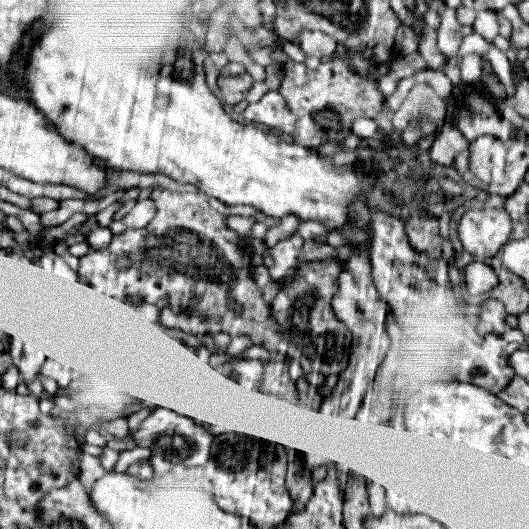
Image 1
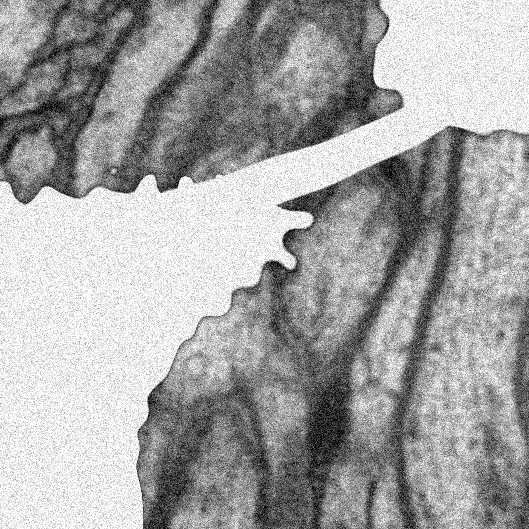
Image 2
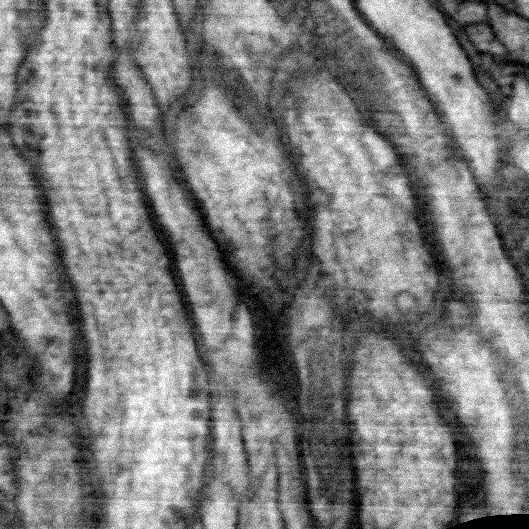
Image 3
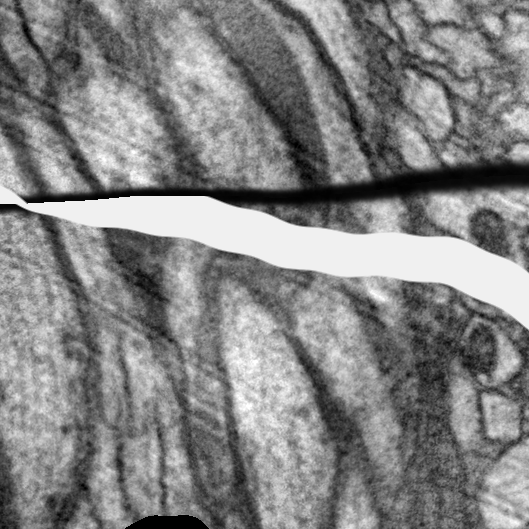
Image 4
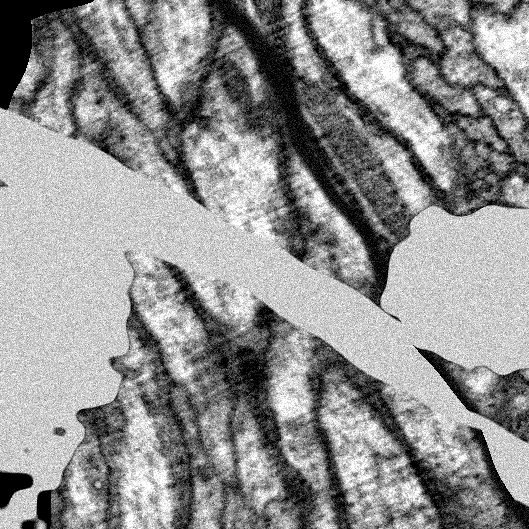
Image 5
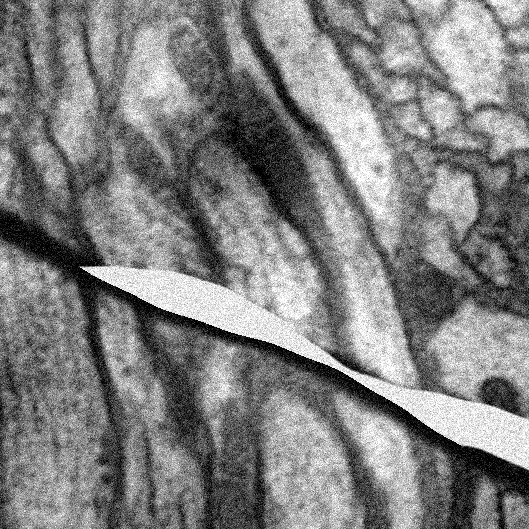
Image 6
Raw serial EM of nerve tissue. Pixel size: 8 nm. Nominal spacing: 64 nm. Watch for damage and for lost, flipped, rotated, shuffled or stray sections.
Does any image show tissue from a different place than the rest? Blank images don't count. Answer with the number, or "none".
1

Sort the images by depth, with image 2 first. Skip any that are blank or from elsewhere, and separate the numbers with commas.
2, 3, 6, 4, 5

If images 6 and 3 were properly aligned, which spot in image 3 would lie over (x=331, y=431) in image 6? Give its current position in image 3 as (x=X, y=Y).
(x=412, y=365)

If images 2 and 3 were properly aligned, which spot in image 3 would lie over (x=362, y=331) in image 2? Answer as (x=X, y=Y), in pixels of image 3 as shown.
(x=236, y=284)

